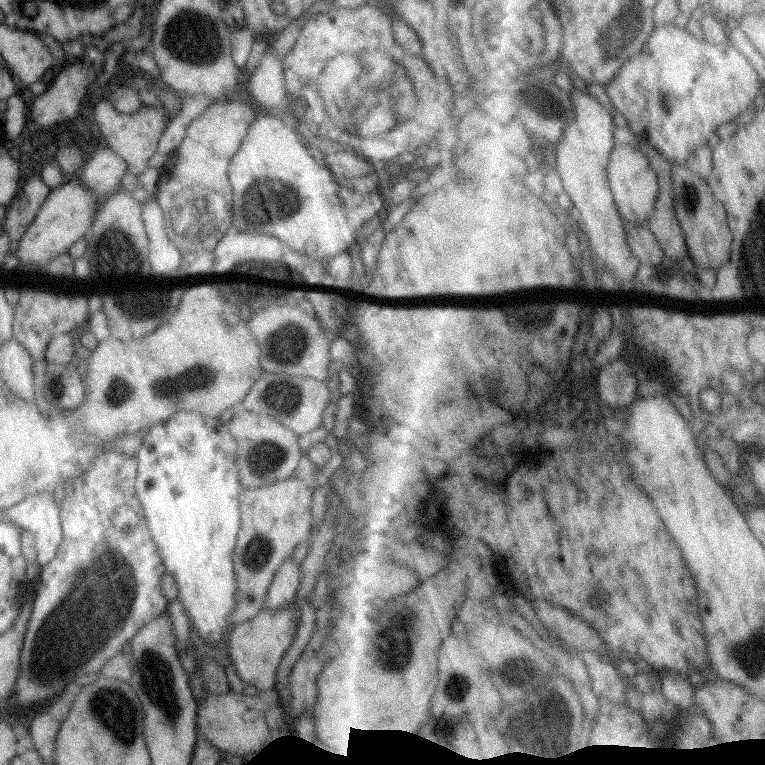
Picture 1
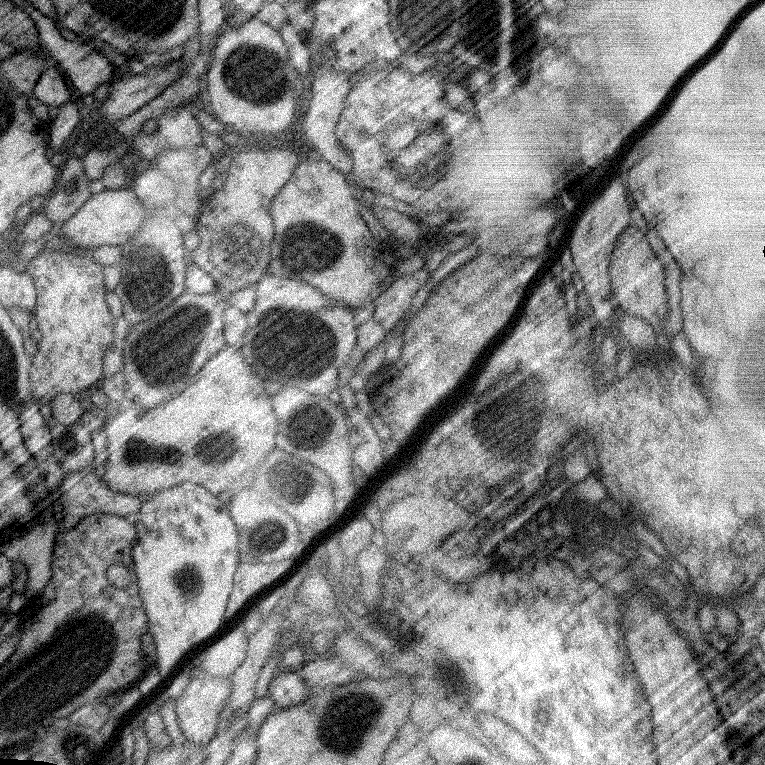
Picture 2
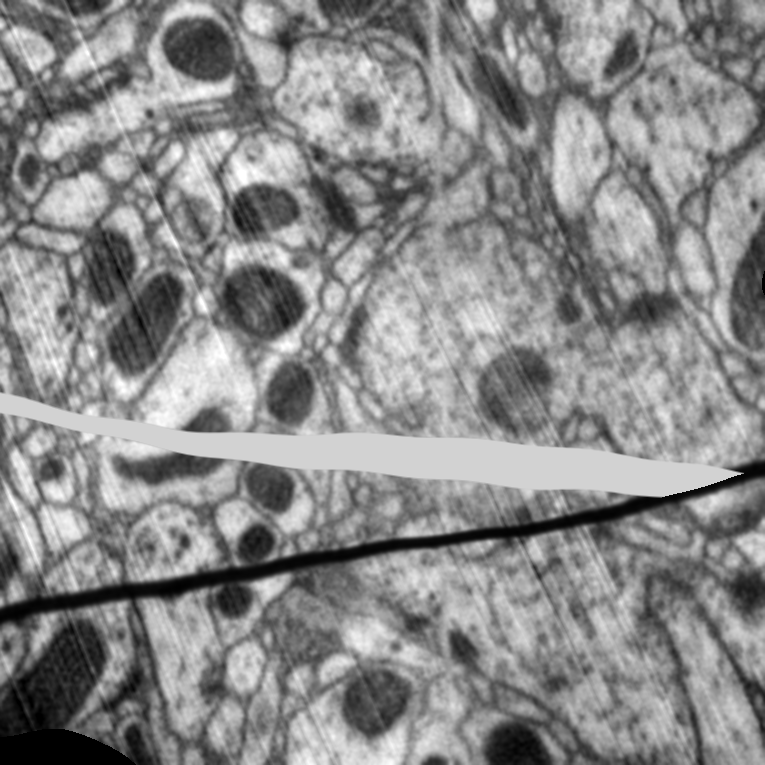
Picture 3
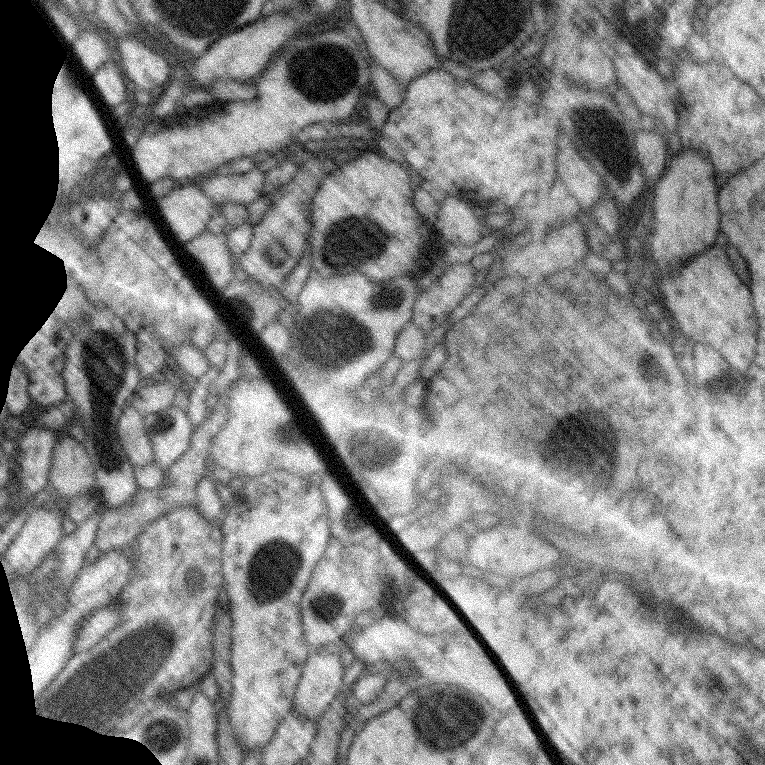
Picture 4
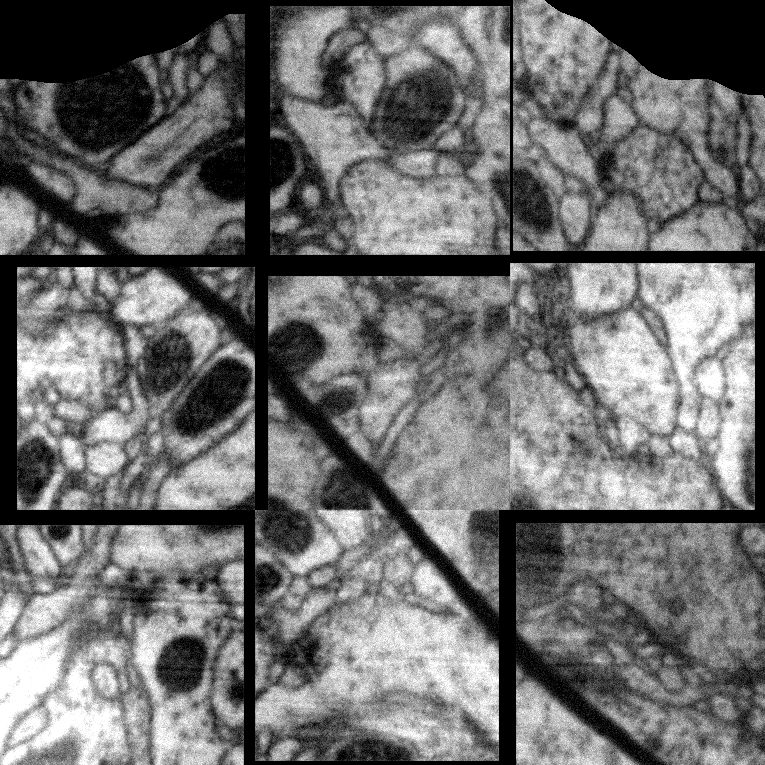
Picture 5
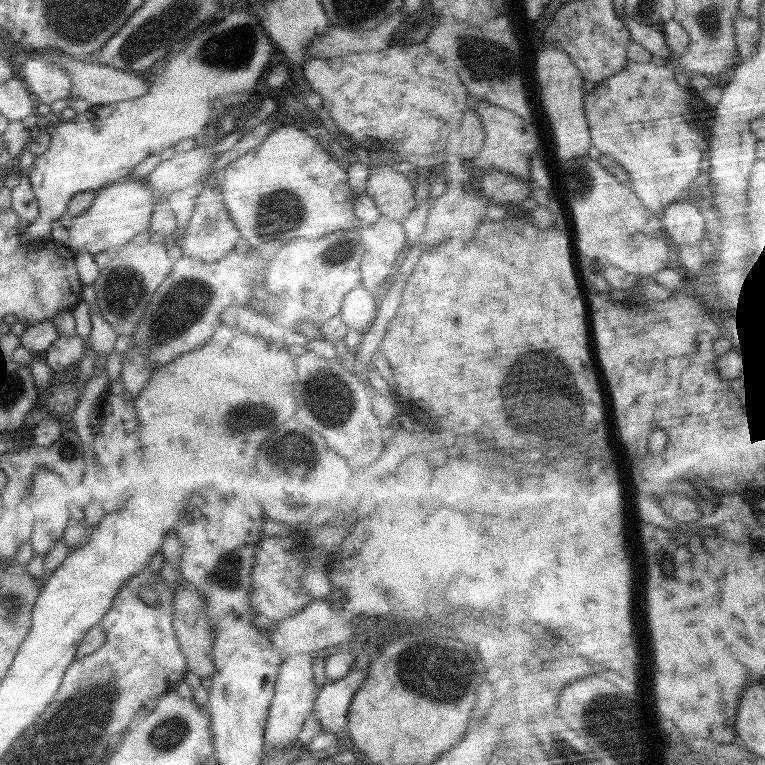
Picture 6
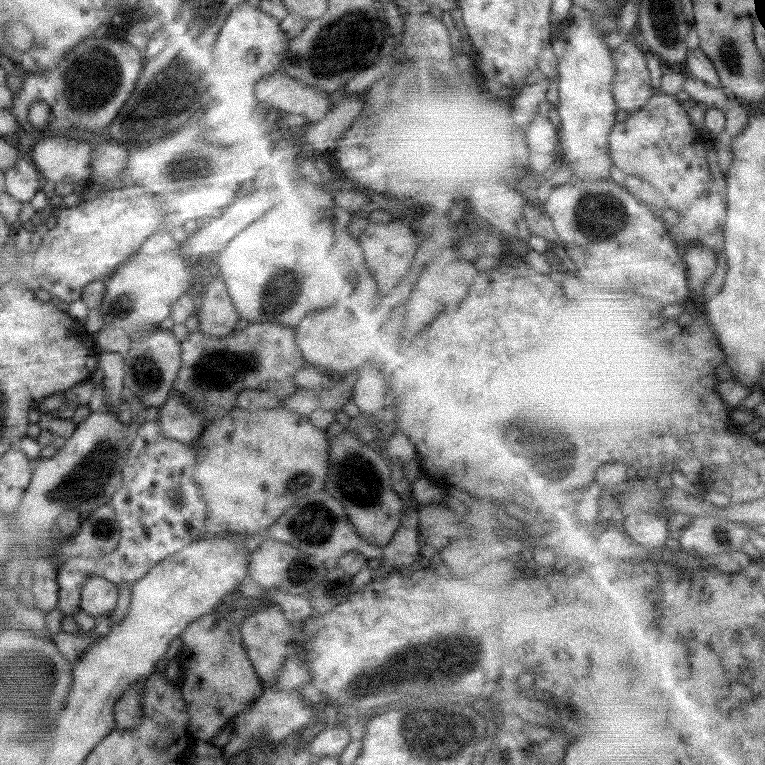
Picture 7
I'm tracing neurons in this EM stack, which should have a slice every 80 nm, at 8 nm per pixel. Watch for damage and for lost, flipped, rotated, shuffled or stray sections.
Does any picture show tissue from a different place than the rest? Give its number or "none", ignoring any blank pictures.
none

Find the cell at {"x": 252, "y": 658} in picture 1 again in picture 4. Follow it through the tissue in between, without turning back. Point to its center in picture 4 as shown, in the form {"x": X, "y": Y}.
{"x": 291, "y": 742}

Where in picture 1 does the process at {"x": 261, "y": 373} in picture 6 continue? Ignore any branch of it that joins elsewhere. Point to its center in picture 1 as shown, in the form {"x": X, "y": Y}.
{"x": 204, "y": 361}

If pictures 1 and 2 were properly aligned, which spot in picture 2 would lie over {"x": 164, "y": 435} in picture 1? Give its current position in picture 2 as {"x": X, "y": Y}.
{"x": 167, "y": 500}

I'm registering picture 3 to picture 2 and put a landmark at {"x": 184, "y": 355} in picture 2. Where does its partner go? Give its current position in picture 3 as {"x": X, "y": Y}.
{"x": 154, "y": 338}

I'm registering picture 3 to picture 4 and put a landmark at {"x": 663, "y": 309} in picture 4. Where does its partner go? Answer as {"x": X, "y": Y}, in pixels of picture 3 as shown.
{"x": 572, "y": 247}

